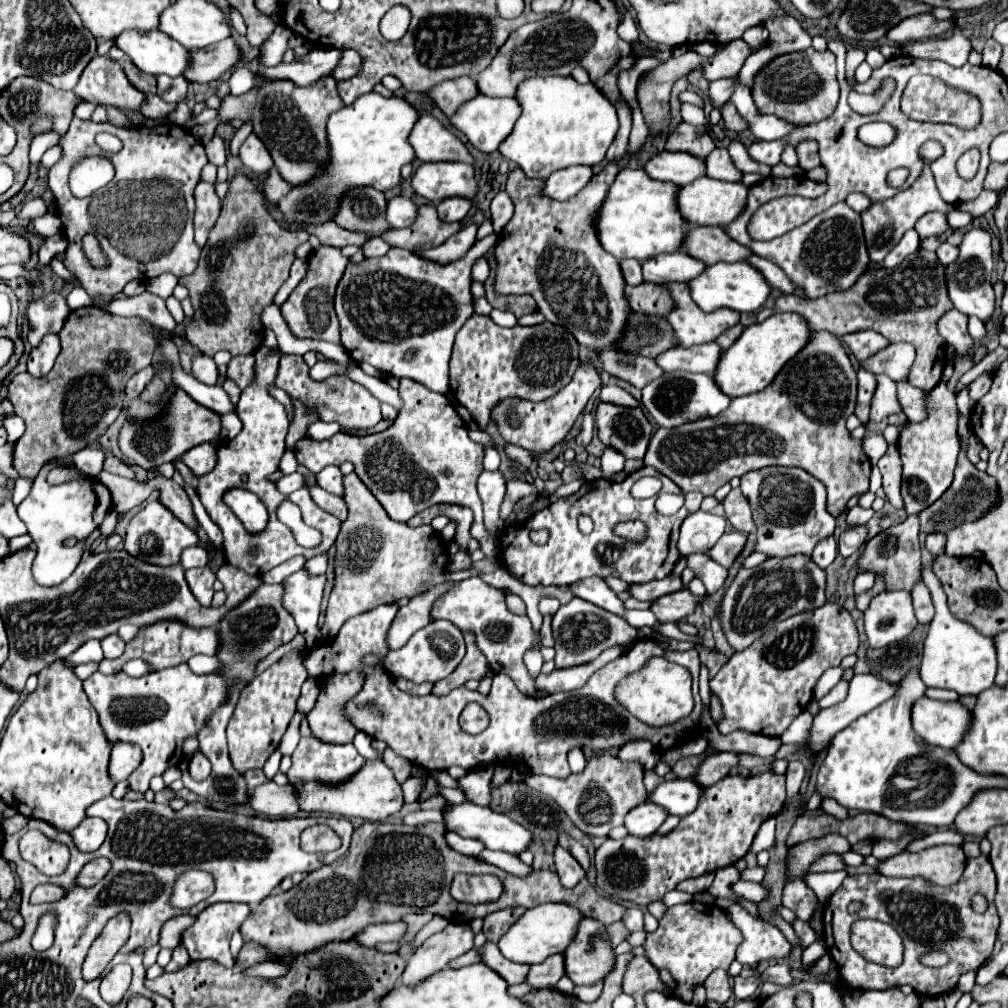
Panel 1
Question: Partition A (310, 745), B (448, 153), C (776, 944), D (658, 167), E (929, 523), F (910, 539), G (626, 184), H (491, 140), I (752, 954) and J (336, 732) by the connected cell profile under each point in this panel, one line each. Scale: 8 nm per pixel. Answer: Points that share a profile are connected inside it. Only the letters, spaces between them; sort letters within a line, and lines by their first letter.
A
B
C I
D
E
F
G
H
J

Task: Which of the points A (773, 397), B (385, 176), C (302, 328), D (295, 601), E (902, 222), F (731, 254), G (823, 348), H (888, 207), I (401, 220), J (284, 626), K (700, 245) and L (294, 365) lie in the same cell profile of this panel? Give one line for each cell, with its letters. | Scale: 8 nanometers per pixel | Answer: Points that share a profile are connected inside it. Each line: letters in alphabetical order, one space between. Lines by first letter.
A G
B
C
D
E H
F K
I
J
L

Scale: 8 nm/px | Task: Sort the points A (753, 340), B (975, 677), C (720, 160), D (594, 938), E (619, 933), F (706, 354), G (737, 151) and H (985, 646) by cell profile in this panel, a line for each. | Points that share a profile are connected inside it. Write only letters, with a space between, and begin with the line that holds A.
A
B H
C
D
E
F
G

